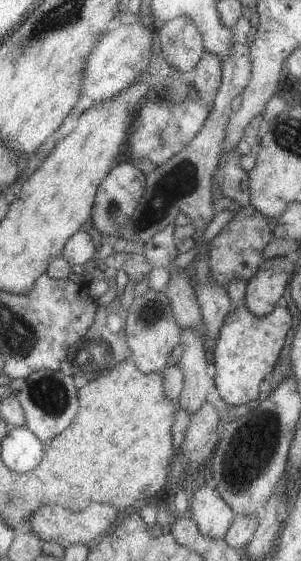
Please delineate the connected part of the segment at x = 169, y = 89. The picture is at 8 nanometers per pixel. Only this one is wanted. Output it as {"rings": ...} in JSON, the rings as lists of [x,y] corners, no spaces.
{"rings":[[[153,44],[149,66],[143,70],[139,82],[147,84],[147,94],[143,96],[143,104],[147,102],[159,102],[159,104],[181,104],[189,94],[189,84],[185,80],[185,72],[177,72],[177,68],[169,66],[165,56],[161,54],[161,48]]]}

